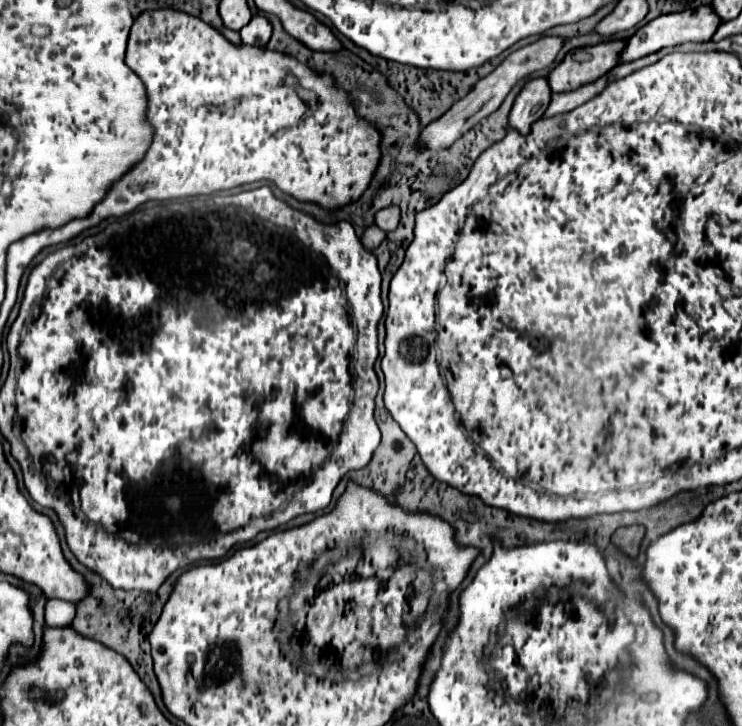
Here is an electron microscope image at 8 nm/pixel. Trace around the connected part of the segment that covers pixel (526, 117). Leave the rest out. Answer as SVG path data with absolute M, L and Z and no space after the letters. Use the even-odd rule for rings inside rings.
M532 79L524 85L524 89L520 91L520 95L514 101L514 107L510 111L508 123L512 129L516 129L518 133L526 135L532 127L532 123L536 123L548 103L550 103L552 93L548 91L548 81L546 79Z

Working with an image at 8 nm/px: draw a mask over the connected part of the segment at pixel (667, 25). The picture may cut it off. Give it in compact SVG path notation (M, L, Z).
M700 7L696 11L682 11L682 13L668 13L668 15L660 15L658 19L646 23L644 27L640 27L626 43L626 47L620 53L620 61L618 63L630 63L634 59L646 57L650 53L660 51L662 47L674 47L674 45L682 45L682 43L706 43L712 39L716 27L720 25L718 15L712 11L712 7Z

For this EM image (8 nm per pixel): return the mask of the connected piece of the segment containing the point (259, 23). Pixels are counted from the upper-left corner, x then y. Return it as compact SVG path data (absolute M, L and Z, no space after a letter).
M256 15L256 17L252 17L252 21L246 27L242 27L240 37L242 37L244 45L266 47L266 43L270 41L270 33L272 33L270 23L264 17Z

